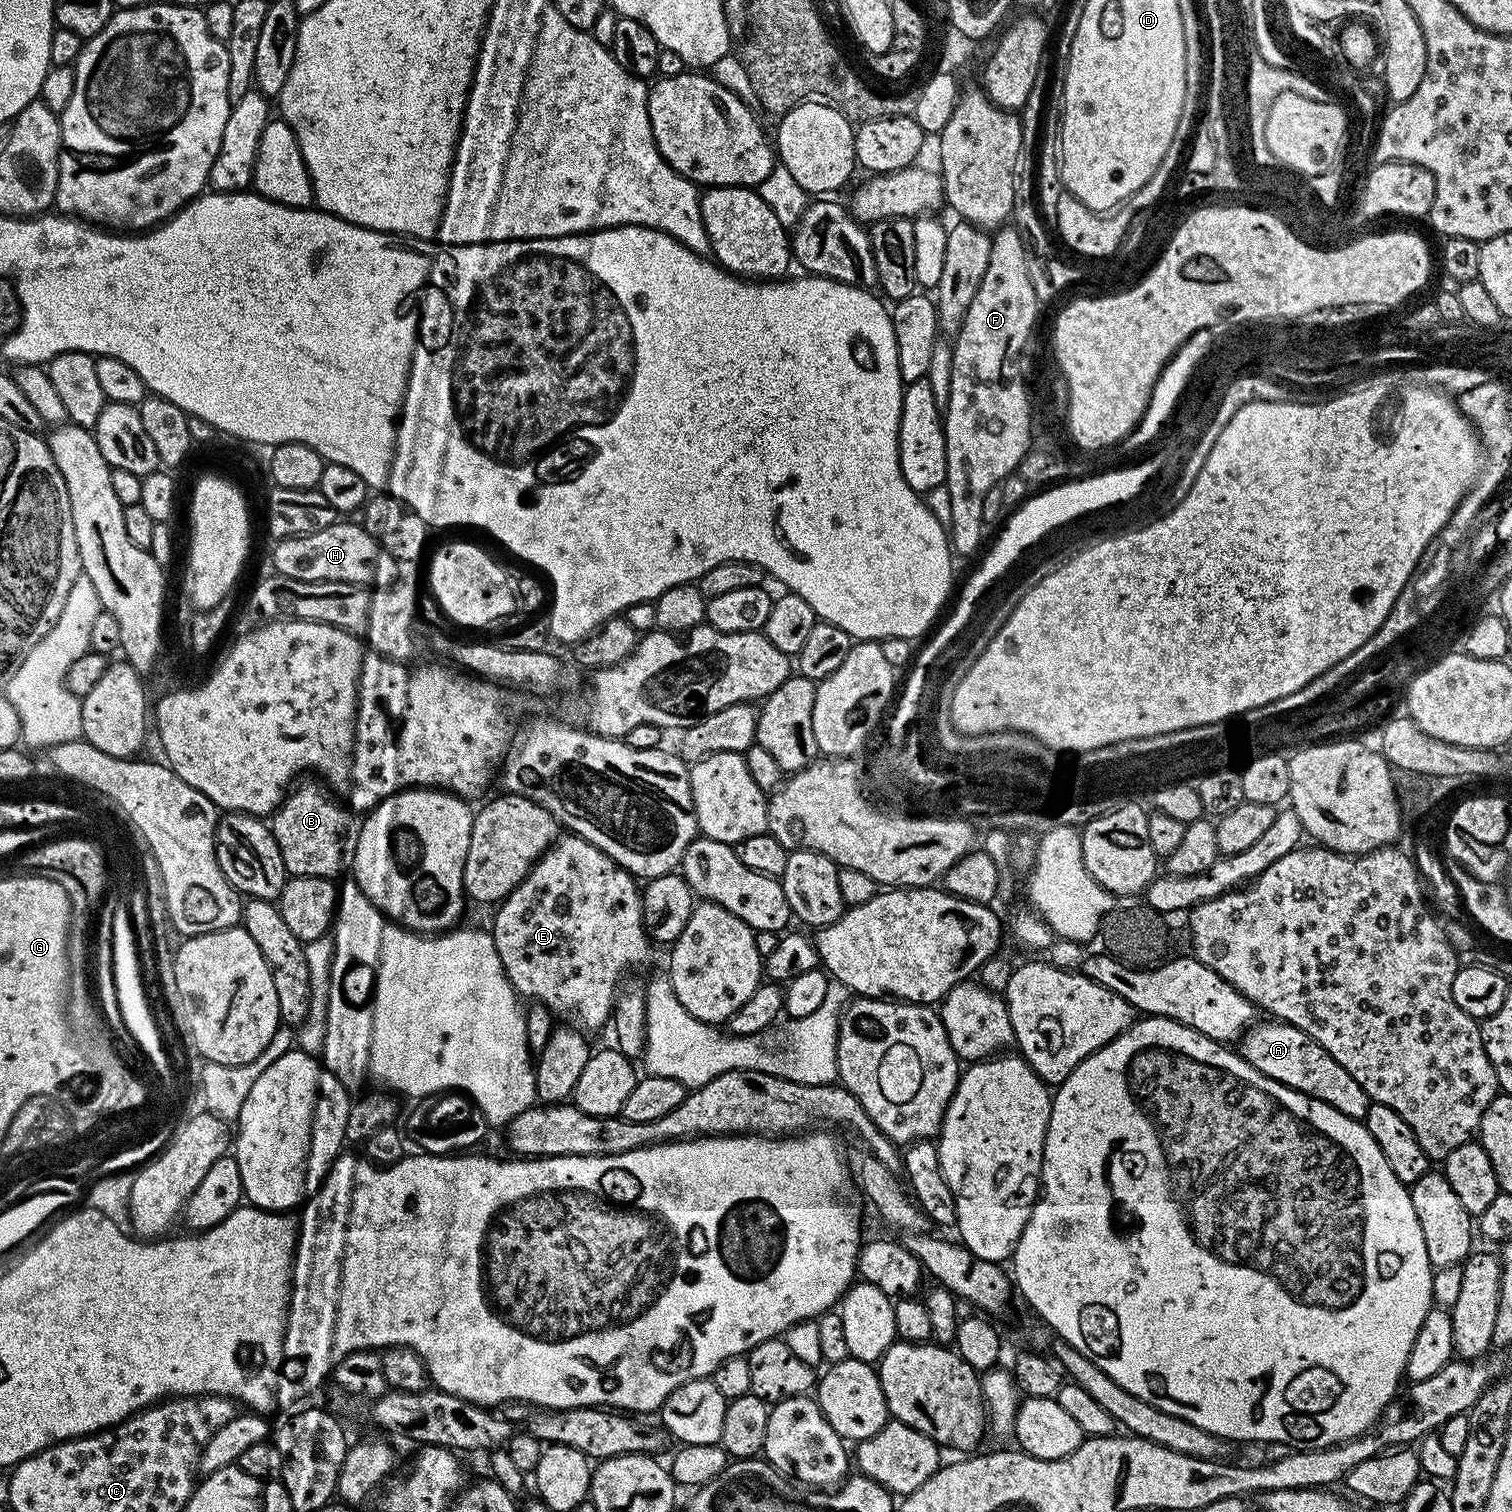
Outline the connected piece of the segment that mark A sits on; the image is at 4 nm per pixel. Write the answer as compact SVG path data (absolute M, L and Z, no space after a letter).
M1268 1022L1272 1024L1253 1023L1239 1037L1239 1055L1254 1070L1258 1070L1263 1076L1268 1076L1271 1080L1276 1080L1279 1084L1284 1084L1288 1088L1293 1088L1295 1092L1301 1092L1311 1096L1313 1100L1321 1100L1329 1104L1334 1110L1346 1114L1352 1120L1363 1121L1368 1113L1370 1103L1367 1094L1350 1078L1350 1074L1318 1042L1314 1042L1302 1030L1298 1030L1293 1024L1283 1022Z

